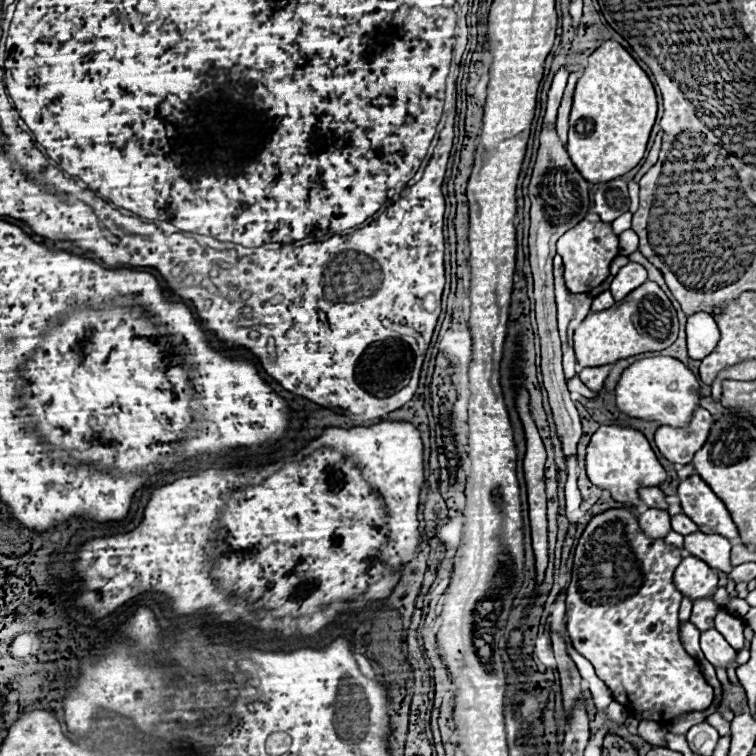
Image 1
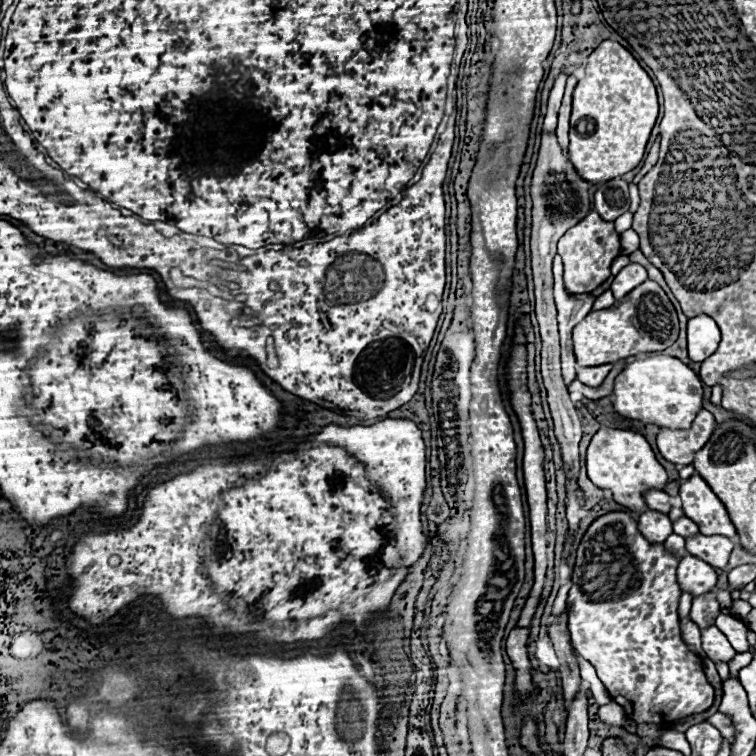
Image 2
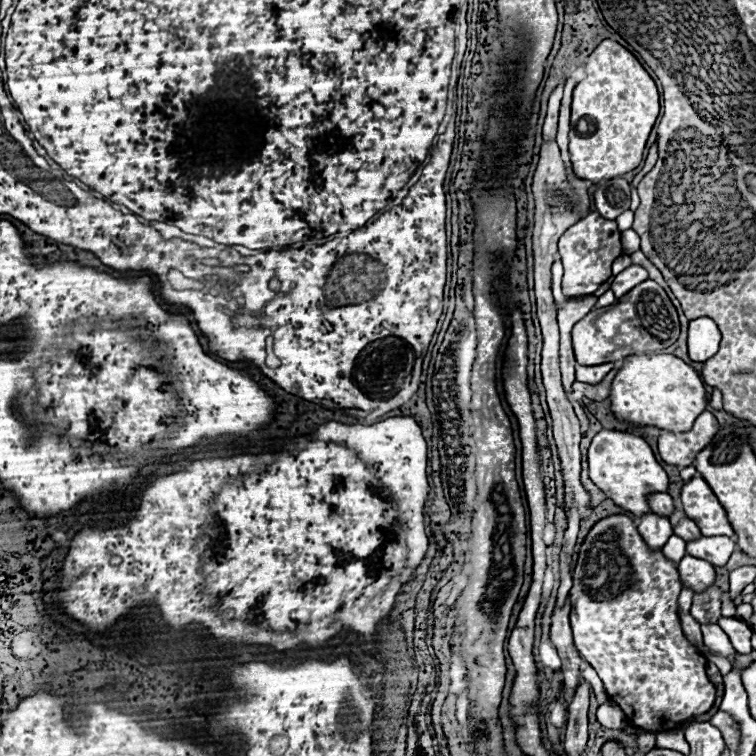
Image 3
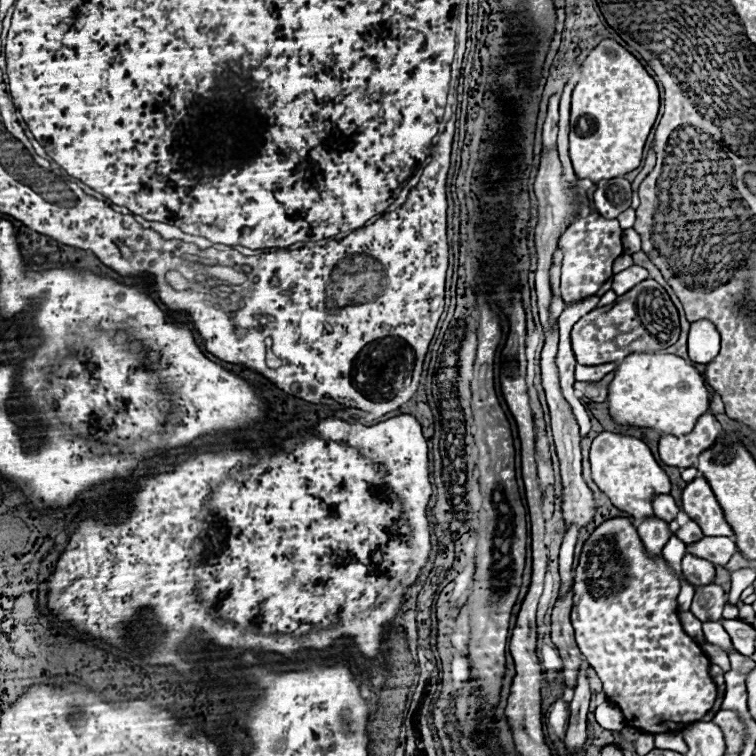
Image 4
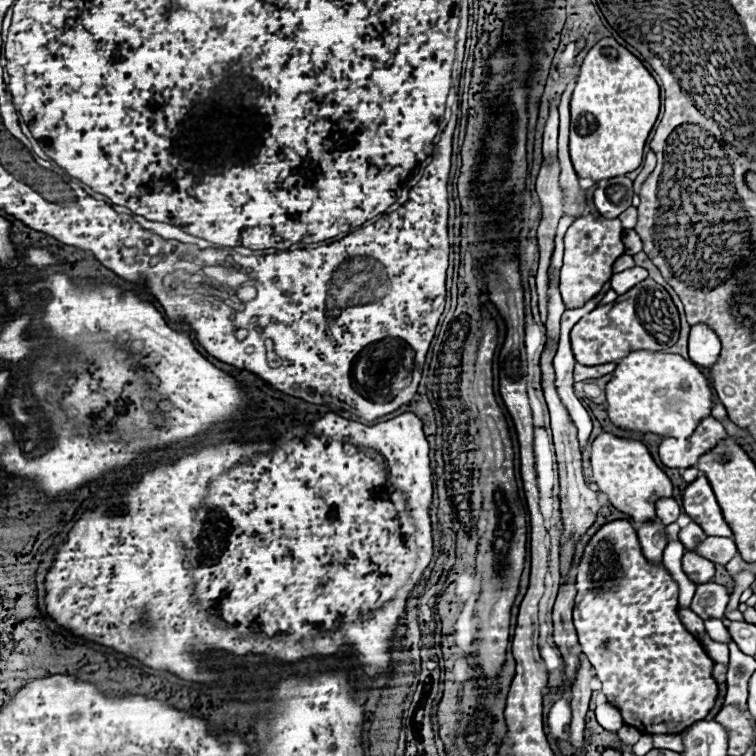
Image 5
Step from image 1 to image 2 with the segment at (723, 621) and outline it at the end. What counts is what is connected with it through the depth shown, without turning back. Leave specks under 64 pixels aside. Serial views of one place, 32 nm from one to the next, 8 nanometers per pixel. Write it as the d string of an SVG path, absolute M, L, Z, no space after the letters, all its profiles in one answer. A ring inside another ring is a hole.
M720 614L720 616L716 618L716 626L718 626L718 630L728 638L728 642L732 644L732 648L734 648L736 652L746 652L746 650L750 650L748 640L746 640L748 626L744 624L744 620L734 618L734 616L730 616L730 614Z

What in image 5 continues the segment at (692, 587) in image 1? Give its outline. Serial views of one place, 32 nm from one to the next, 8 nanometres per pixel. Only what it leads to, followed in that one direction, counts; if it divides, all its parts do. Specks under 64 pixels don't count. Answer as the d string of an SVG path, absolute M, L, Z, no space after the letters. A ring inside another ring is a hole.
M686 552L682 558L682 568L686 572L686 576L694 582L694 584L706 584L714 578L714 564L694 552Z

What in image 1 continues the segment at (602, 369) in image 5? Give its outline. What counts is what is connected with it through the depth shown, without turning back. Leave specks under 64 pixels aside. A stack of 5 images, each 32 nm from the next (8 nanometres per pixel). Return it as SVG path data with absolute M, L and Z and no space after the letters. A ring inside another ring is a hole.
M598 366L598 368L582 368L580 370L580 378L582 382L592 390L592 392L600 392L604 386L604 380L610 372L610 366Z

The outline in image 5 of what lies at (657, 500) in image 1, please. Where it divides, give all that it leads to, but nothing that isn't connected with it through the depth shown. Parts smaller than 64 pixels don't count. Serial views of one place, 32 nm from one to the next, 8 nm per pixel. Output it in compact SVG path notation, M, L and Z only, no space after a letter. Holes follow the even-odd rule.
M660 498L656 502L656 516L664 522L664 524L672 524L676 522L680 514L680 506L674 502L674 498Z

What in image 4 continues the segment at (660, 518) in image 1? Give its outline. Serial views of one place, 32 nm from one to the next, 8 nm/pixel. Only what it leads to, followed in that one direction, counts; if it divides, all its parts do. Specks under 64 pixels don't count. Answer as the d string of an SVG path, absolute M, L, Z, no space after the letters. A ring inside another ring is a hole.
M648 516L640 522L638 526L638 534L646 546L646 550L656 556L662 552L664 544L668 542L668 538L672 536L670 528L668 528L668 522L666 520L658 520L656 516Z

